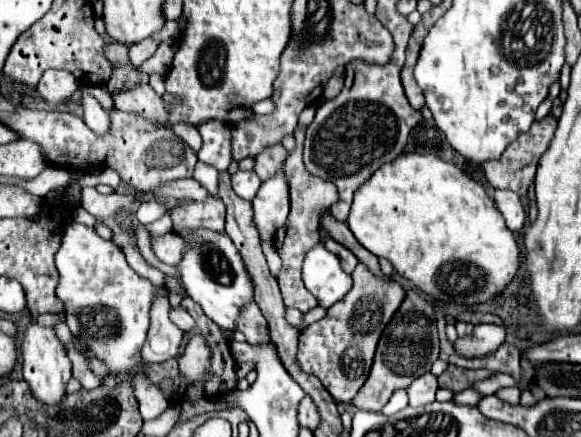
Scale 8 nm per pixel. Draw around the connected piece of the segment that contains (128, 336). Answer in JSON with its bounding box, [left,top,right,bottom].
[55,223,169,421]

